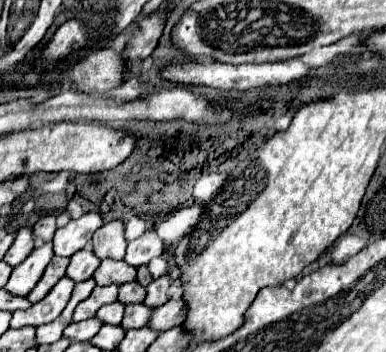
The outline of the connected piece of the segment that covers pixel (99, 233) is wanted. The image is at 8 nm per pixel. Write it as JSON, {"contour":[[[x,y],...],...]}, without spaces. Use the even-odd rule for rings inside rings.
{"contour":[[[113,220],[105,226],[101,226],[99,230],[95,230],[95,236],[91,238],[91,246],[93,246],[93,254],[99,260],[111,258],[111,260],[123,260],[125,256],[125,224],[119,220]]]}

